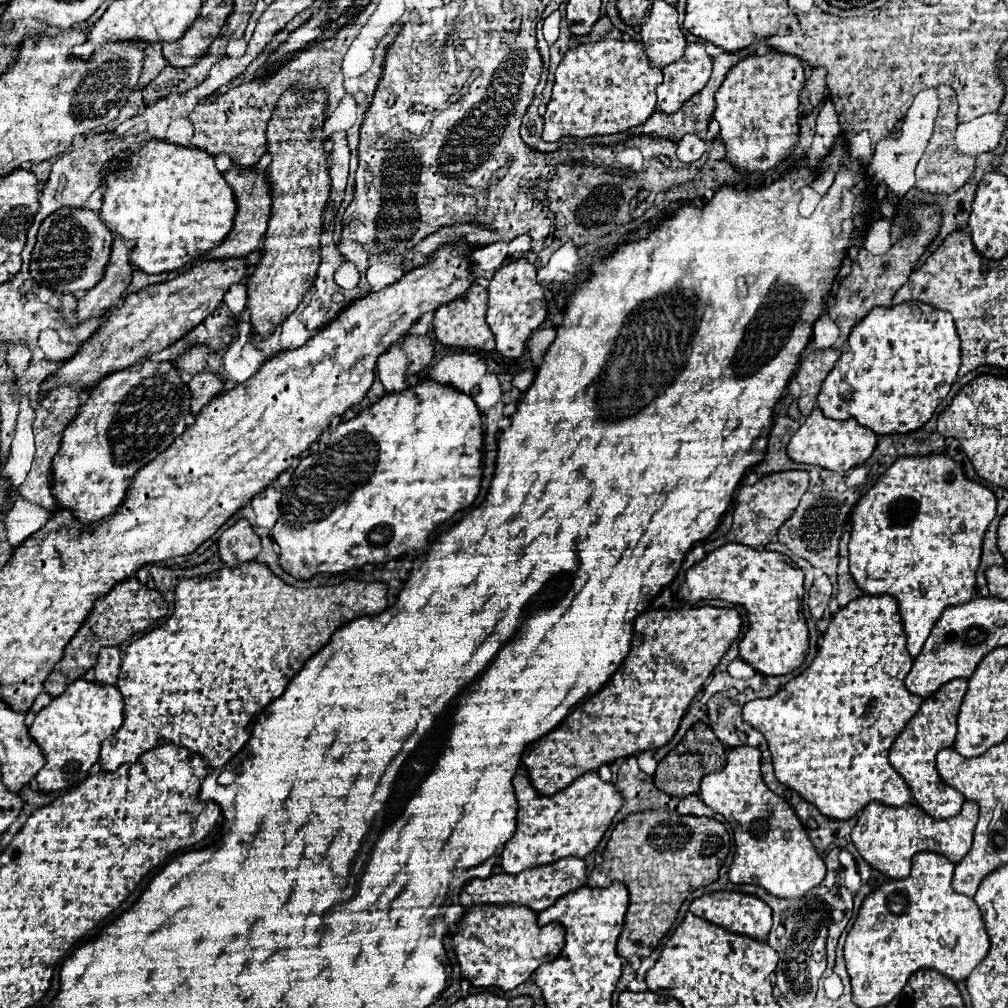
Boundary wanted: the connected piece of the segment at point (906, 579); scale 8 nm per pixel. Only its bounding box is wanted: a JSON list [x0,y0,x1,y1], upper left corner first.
[849,455,997,657]

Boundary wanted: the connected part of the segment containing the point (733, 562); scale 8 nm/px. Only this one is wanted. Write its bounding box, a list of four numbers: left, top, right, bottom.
[677,543,809,675]

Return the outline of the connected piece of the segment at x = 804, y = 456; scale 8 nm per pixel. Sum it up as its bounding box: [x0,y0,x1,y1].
[787,407,877,473]

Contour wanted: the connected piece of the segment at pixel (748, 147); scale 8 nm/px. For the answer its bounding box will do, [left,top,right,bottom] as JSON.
[715,51,805,173]

